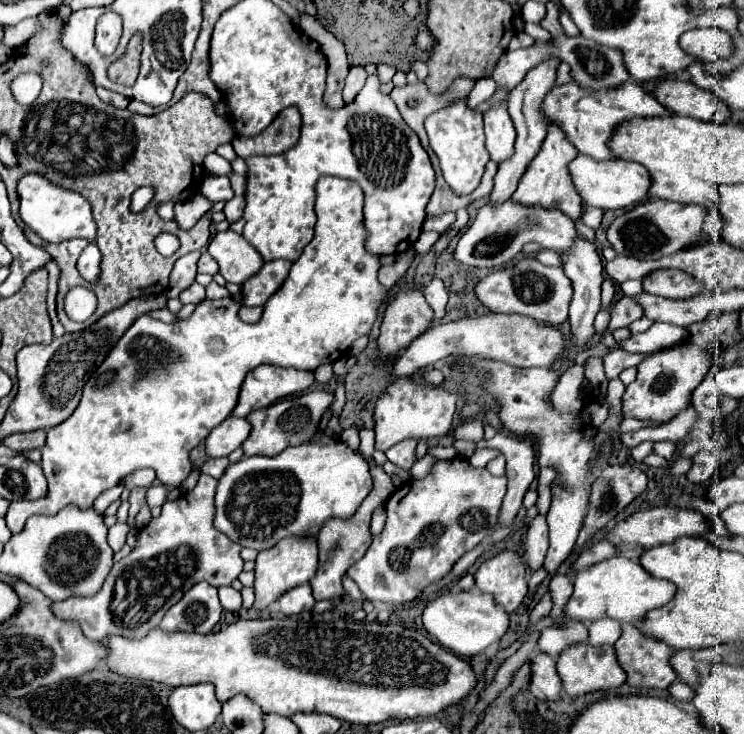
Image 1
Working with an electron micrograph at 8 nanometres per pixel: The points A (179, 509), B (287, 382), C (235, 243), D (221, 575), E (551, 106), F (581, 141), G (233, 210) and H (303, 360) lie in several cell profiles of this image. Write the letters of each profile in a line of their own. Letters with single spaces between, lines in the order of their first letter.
A D
B
C
E F
G
H

